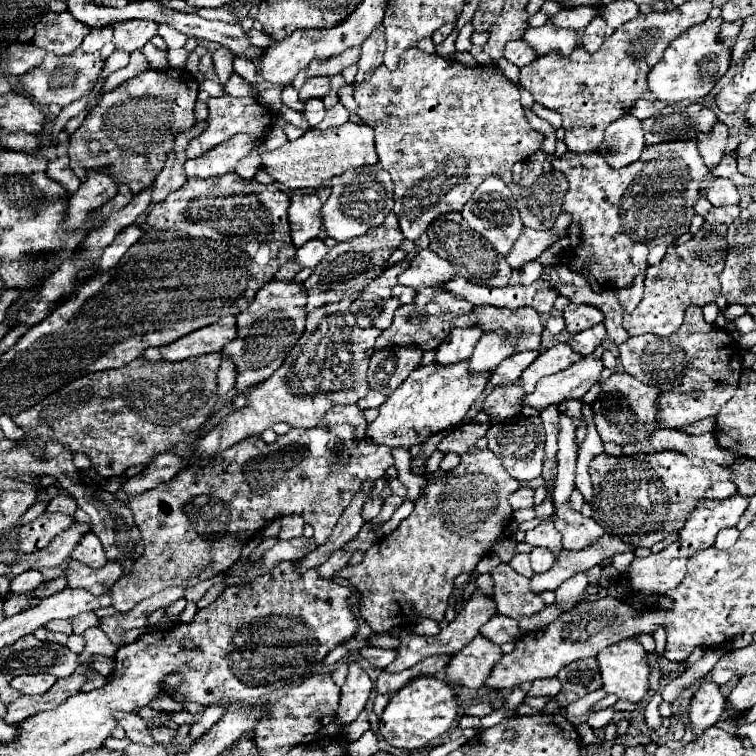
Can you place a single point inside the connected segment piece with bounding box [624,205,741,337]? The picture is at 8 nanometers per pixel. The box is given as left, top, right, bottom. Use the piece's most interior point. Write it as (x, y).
(688, 275)

